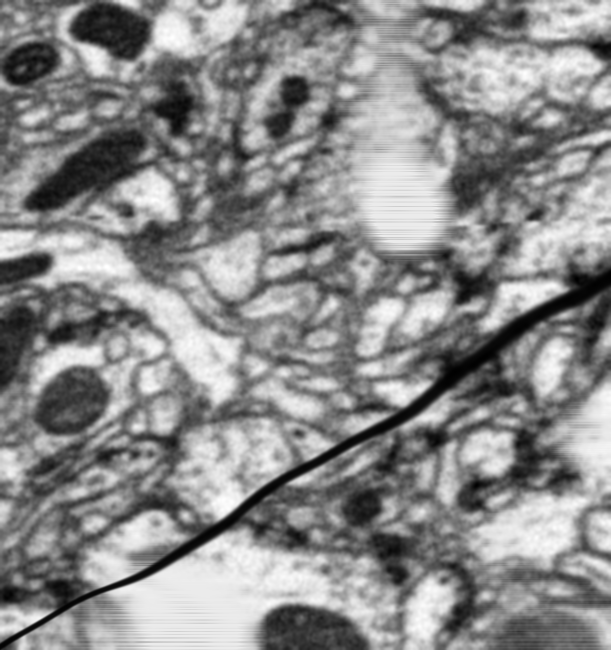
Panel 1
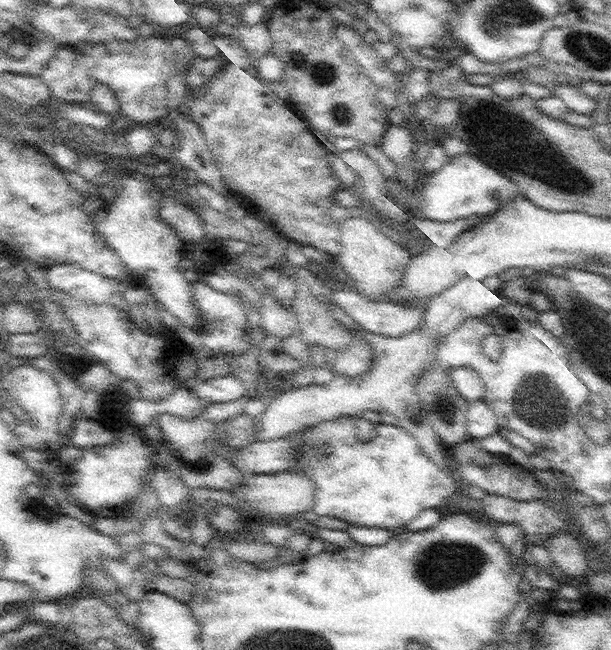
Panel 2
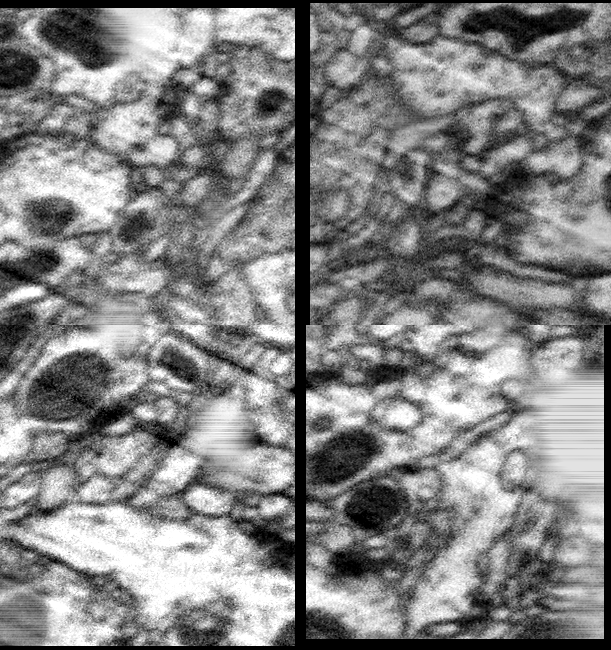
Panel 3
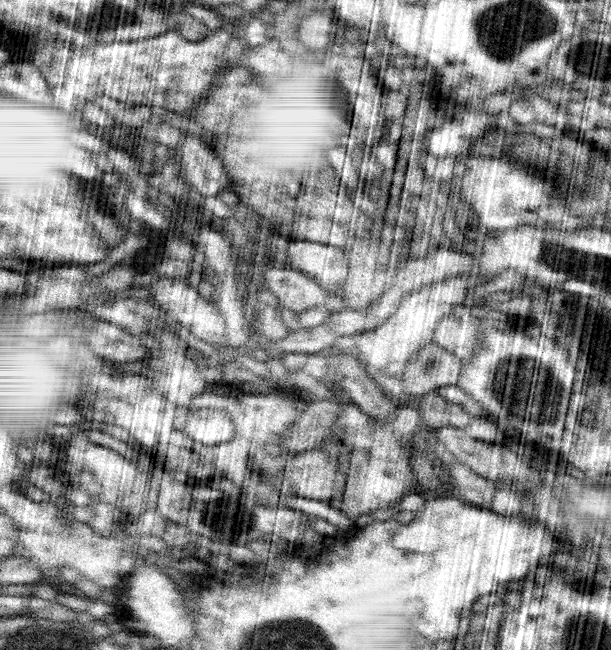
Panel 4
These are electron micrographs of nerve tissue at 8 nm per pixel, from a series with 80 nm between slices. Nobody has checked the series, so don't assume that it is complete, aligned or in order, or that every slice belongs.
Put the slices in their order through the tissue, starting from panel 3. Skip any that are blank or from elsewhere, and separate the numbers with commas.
3, 4, 1, 2

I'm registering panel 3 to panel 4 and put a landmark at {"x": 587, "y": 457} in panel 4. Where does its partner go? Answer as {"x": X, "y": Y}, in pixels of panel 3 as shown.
{"x": 12, "y": 453}

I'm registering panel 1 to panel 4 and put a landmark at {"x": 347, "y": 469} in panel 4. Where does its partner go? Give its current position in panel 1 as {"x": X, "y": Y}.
{"x": 254, "y": 480}

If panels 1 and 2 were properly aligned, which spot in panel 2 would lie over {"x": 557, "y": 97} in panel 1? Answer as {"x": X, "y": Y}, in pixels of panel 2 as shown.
{"x": 85, "y": 100}

